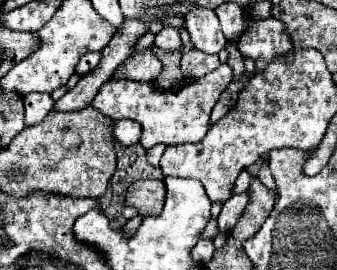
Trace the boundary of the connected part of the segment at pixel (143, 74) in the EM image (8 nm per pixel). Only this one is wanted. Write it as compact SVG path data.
M146 50L130 60L126 60L122 66L118 66L118 70L114 72L116 78L134 78L134 80L144 80L144 82L154 82L154 78L160 74L162 70L162 62L156 60L156 56Z

